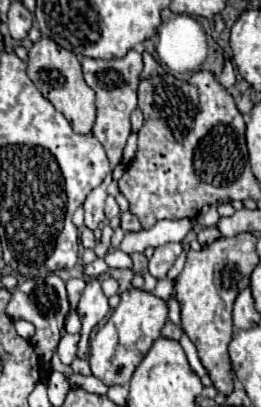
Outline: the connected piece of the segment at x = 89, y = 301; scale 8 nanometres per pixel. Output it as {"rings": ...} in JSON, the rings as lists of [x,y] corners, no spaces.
{"rings":[[[89,279],[87,287],[81,295],[77,313],[83,321],[83,329],[81,329],[81,341],[79,341],[79,359],[85,359],[89,355],[89,333],[91,329],[109,313],[109,303],[107,297],[103,295],[101,283],[97,279]]]}

